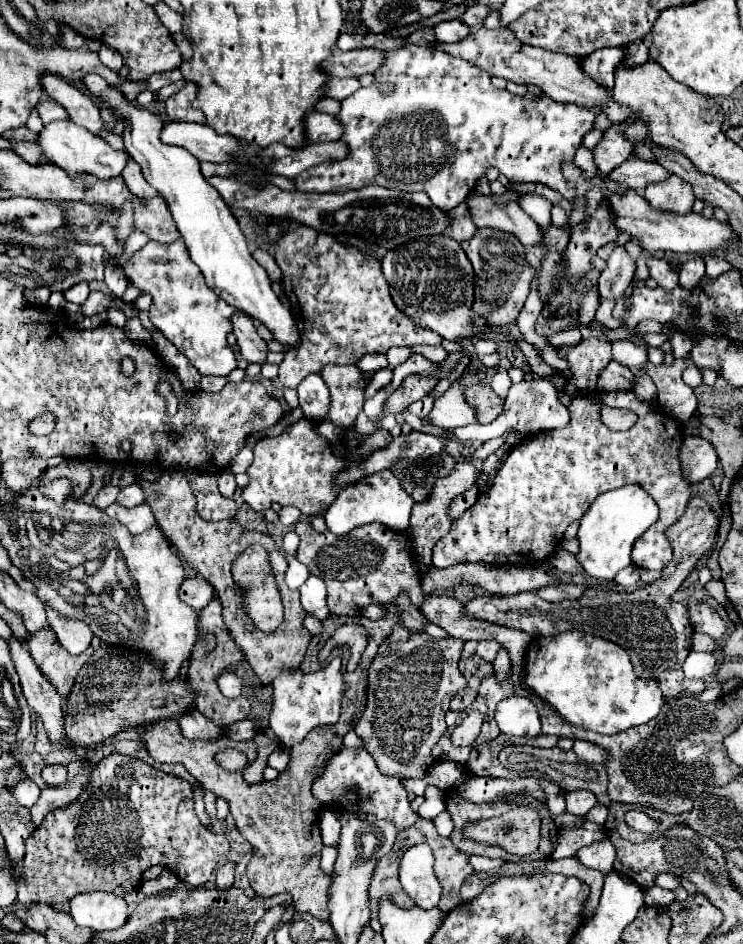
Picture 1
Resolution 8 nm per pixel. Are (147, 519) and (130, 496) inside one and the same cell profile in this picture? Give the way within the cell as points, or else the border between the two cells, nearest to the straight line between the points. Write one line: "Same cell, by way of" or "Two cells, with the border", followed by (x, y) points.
Two cells, with the border (116, 502), (129, 509), (135, 508), (136, 506), (140, 506), (140, 504), (145, 503)

